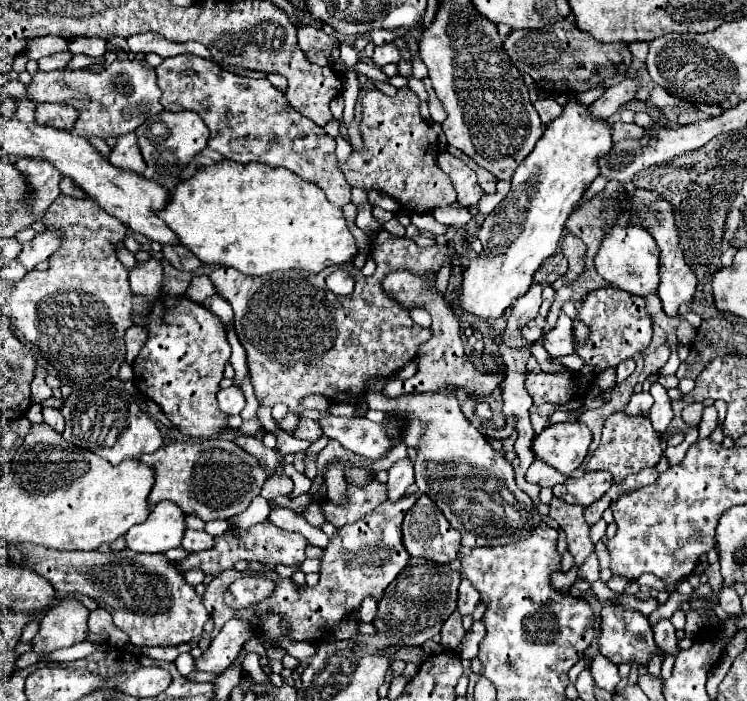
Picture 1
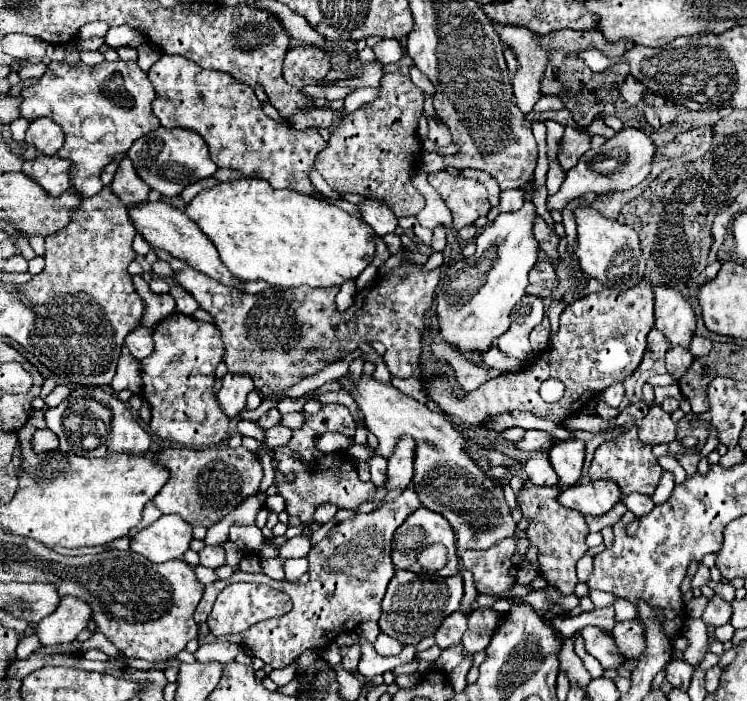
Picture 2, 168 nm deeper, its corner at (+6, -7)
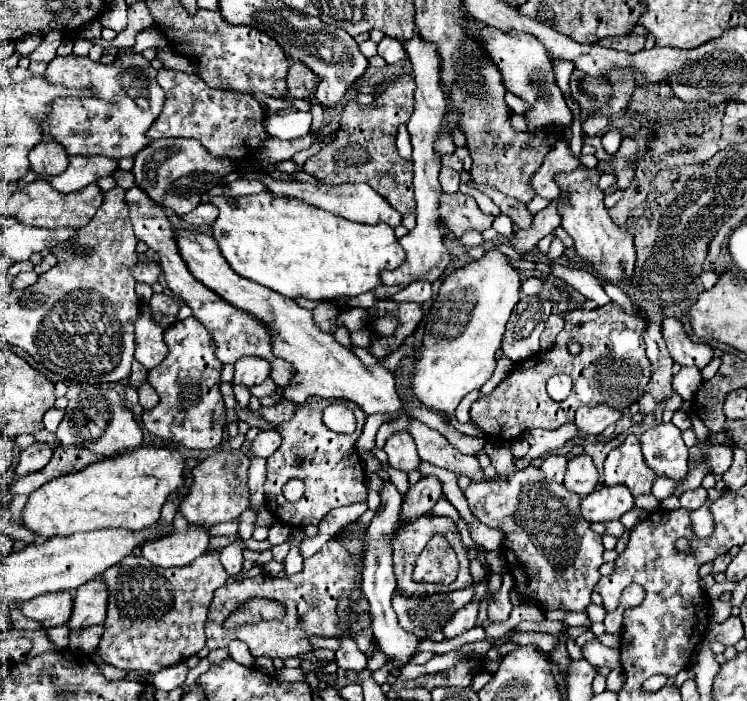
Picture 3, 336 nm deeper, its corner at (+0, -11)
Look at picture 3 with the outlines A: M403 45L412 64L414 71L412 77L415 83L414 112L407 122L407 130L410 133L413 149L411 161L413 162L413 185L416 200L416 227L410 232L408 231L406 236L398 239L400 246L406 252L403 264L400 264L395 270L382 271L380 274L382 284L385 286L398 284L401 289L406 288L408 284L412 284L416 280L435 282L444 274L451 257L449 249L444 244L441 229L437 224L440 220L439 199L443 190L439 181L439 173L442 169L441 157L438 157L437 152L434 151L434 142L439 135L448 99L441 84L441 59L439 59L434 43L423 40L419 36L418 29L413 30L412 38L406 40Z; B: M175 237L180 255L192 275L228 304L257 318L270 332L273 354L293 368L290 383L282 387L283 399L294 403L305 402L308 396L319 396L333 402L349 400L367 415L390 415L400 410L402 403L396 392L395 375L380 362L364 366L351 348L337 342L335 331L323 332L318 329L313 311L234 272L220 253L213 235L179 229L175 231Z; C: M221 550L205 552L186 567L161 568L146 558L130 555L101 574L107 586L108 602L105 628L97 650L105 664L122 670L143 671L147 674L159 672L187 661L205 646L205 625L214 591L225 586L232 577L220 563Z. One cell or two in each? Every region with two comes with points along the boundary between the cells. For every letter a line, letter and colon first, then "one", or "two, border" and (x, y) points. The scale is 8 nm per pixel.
A: one
B: one
C: one

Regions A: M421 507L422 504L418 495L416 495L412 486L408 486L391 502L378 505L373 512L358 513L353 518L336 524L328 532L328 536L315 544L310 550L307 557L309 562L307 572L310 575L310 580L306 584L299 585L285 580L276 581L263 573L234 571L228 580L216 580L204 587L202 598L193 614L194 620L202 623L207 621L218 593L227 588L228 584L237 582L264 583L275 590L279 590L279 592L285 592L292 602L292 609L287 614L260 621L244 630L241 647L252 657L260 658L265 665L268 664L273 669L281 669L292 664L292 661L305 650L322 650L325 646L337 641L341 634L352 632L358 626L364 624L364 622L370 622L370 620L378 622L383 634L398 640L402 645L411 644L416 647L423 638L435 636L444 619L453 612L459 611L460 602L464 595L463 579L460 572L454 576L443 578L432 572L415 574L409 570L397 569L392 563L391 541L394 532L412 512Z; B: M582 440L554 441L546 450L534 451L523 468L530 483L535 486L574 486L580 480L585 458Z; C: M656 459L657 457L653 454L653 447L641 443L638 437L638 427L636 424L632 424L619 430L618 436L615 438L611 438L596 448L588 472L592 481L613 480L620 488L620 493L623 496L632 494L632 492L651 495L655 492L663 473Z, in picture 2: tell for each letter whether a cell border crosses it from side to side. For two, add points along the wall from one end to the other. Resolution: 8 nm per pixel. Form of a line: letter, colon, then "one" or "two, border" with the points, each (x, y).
A: two, border (397, 569), (388, 581), (387, 588), (381, 599), (380, 615), (377, 621)
B: two, border (546, 450), (549, 463), (557, 475), (559, 486)
C: one

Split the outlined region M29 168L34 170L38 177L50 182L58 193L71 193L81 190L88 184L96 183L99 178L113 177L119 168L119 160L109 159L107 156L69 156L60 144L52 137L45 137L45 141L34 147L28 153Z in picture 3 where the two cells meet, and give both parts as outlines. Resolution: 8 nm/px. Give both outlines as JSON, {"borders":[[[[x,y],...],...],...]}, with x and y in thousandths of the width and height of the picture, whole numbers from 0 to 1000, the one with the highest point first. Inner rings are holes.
{"borders":[[[[66,194],[40,214],[37,225],[39,240],[46,243],[51,252],[83,248],[92,234],[92,220],[88,213]]],[[[92,223],[92,234],[76,251],[60,251],[78,275],[95,275],[108,271],[118,262],[129,261],[133,254],[151,252],[159,240],[159,228],[143,223]]]]}

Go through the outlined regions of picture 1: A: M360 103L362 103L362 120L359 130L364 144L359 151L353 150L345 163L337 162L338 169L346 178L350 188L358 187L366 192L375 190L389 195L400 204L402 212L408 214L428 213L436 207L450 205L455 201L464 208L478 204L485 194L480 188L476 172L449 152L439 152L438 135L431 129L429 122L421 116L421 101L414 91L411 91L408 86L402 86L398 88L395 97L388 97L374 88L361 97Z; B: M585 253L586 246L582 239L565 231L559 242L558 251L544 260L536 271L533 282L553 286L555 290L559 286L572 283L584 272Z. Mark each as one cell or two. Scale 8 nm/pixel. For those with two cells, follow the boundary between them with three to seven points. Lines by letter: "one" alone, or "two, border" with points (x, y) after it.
A: two, border (439, 152), (435, 162), (449, 179), (457, 200)
B: two, border (558, 250), (567, 261), (567, 269), (553, 286)

